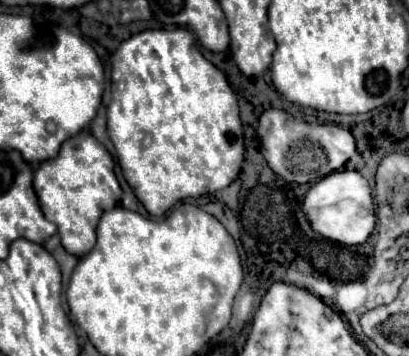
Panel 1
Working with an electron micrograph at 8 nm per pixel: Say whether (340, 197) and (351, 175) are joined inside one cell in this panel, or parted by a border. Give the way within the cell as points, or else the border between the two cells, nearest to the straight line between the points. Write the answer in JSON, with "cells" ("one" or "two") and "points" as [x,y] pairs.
{"cells":"one","points":[[349,187]]}

